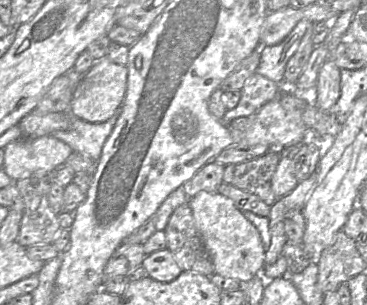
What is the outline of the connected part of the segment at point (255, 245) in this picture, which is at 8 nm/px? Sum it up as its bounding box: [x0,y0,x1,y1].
[189,191,265,282]

